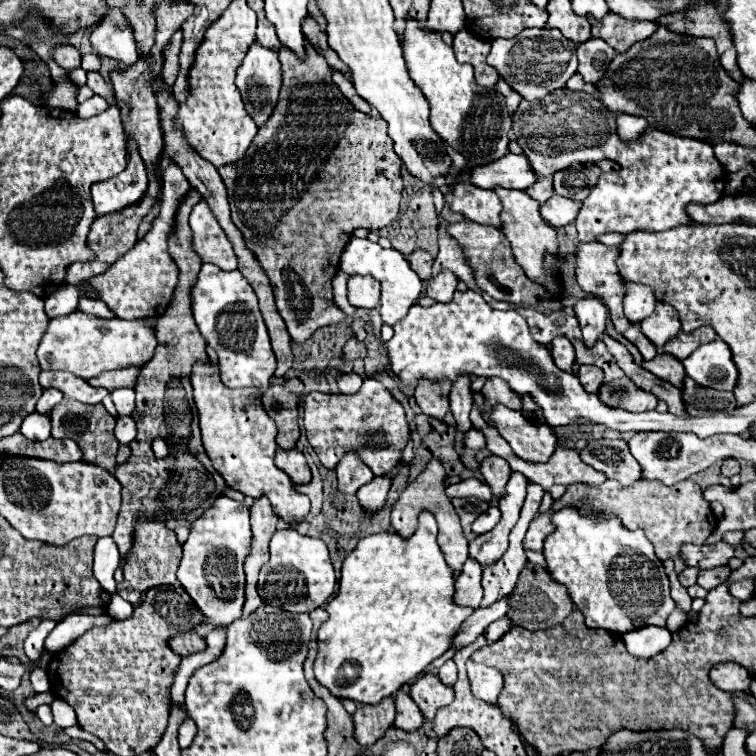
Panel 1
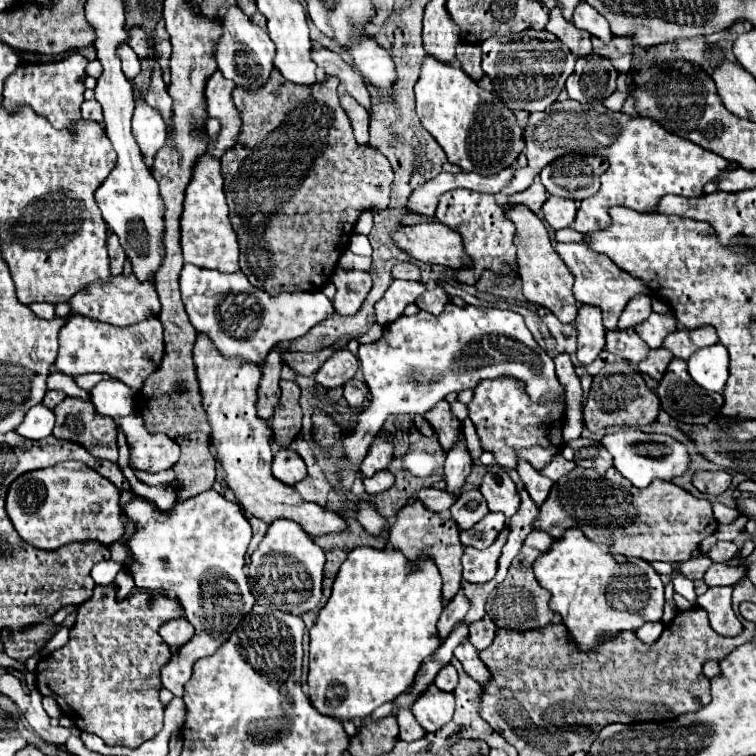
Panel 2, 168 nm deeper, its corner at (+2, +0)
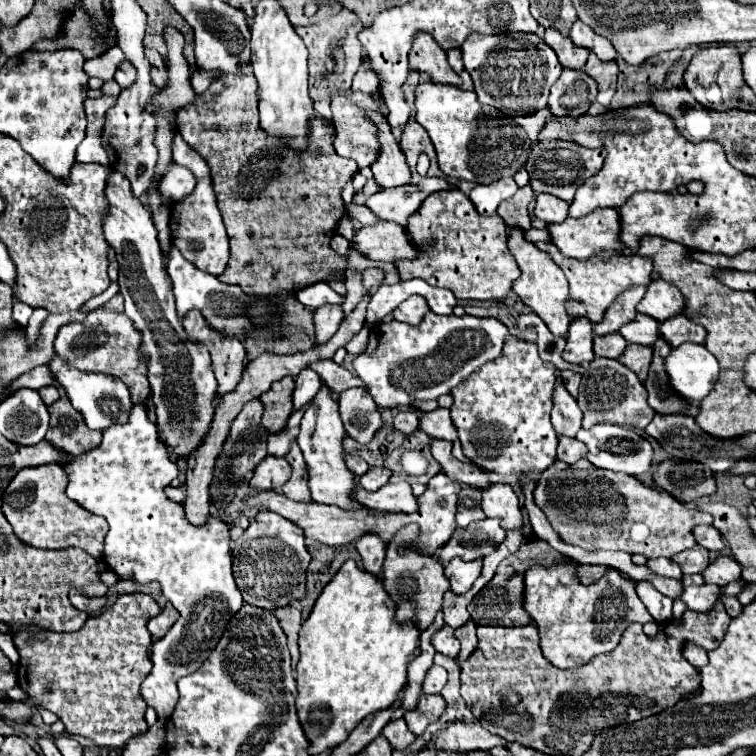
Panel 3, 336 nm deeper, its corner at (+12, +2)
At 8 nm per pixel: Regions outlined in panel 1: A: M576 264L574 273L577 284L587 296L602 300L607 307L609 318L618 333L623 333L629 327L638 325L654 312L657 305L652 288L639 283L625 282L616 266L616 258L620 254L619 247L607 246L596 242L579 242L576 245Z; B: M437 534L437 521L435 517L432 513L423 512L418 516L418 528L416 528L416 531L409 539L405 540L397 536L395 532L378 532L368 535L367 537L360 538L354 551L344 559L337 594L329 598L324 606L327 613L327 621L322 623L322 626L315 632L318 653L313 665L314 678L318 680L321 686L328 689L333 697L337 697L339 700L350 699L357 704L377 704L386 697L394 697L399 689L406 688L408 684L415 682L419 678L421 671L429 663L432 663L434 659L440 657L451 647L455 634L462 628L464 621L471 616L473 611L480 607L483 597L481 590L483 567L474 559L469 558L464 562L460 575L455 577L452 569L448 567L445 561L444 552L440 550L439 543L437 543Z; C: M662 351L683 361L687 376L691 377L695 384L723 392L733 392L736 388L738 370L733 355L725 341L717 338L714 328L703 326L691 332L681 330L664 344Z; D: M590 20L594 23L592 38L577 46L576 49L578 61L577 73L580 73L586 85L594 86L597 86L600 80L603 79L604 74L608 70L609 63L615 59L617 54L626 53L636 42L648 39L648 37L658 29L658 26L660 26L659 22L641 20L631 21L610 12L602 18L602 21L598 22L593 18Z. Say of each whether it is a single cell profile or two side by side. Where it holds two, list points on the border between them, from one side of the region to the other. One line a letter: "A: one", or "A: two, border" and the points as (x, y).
A: two, border (626, 283), (622, 300), (622, 313), (633, 324)
B: two, border (456, 577), (453, 583), (454, 592), (452, 600), (458, 605), (467, 605), (474, 610)
C: two, border (717, 338), (698, 346), (683, 362)
D: two, border (592, 37), (599, 37), (617, 53)

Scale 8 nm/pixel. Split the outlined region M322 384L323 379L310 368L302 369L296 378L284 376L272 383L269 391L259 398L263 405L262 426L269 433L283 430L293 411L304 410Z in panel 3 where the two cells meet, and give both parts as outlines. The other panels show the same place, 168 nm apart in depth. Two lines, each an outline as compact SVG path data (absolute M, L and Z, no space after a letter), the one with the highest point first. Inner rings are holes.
M304 368L295 378L295 388L292 393L293 411L304 410L306 403L312 401L316 392L320 391L323 379L316 371Z
M284 376L271 384L269 391L260 395L263 405L261 423L269 433L277 433L285 428L293 413L292 393L295 378Z

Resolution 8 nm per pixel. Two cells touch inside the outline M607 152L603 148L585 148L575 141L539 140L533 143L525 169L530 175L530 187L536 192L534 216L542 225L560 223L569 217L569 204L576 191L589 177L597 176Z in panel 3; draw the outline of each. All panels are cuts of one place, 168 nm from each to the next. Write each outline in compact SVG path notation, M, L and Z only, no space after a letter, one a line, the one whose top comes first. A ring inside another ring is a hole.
M538 139L531 147L525 166L530 175L530 187L536 193L549 193L570 204L580 185L589 177L597 176L606 154L603 148L585 148L575 141Z
M536 193L535 199L534 216L538 222L542 219L542 225L560 223L569 217L569 204L560 197L549 193Z

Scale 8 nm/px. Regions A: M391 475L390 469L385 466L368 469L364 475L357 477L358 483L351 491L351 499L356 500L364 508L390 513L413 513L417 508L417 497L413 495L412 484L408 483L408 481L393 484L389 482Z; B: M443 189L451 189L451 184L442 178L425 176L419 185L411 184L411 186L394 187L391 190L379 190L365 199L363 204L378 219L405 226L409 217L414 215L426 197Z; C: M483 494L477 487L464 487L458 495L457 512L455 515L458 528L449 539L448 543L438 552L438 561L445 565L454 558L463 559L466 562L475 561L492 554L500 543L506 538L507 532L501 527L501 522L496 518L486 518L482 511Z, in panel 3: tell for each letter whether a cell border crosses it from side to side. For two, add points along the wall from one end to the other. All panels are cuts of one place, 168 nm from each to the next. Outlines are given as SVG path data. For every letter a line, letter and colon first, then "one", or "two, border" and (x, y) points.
A: two, border (388, 482), (373, 491), (366, 489), (358, 483)
B: one
C: two, border (485, 518), (470, 522), (465, 527), (458, 527)

